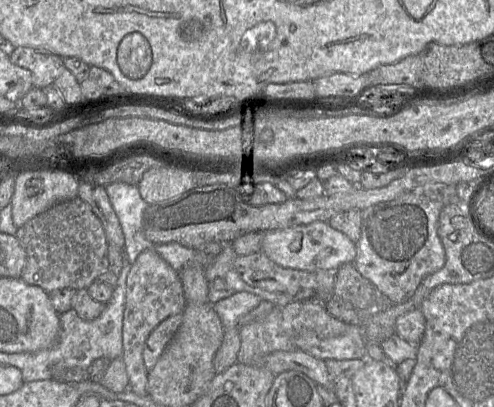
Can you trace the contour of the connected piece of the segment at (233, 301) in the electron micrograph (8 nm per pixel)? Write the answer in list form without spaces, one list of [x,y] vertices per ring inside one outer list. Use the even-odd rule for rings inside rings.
[[[237,292],[214,304],[221,322],[225,328],[239,327],[239,319],[256,308],[262,299],[249,292]]]

